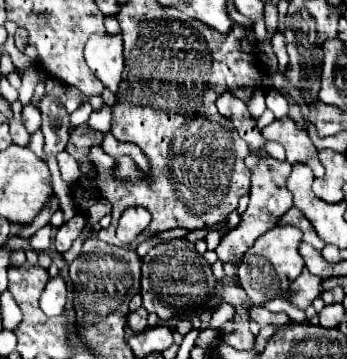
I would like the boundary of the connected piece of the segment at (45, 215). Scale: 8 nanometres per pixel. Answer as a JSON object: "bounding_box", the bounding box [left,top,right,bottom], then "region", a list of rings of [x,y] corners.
{"bounding_box":[22,195,59,238],"region":[[[54,195],[53,197],[51,197],[50,201],[45,204],[39,214],[35,217],[34,222],[32,222],[32,226],[30,226],[28,230],[24,230],[24,232],[22,232],[22,236],[24,236],[24,238],[28,238],[30,234],[34,234],[36,230],[39,230],[40,228],[45,226],[58,209],[59,201],[57,196]]]}

